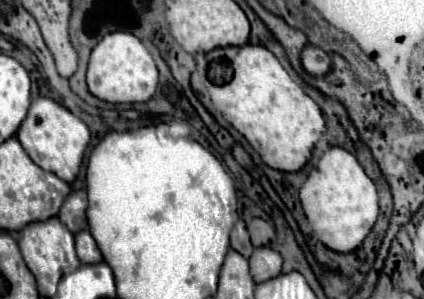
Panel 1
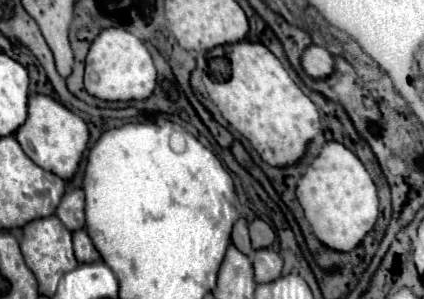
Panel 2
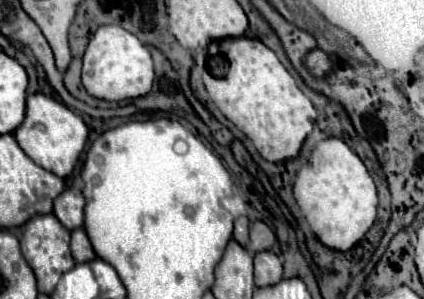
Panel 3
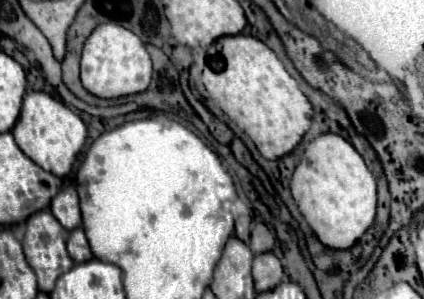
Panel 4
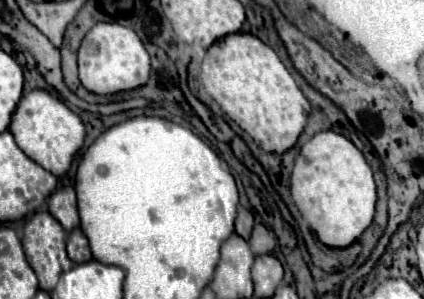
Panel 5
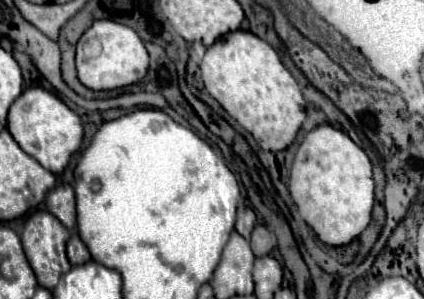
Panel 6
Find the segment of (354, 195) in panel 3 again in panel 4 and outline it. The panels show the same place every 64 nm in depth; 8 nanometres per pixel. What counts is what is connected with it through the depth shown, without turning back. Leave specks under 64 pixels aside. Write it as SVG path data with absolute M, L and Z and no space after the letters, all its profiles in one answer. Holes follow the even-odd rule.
M322 134L308 144L294 170L292 196L318 240L334 250L348 250L372 226L376 216L376 182L362 156L338 134Z

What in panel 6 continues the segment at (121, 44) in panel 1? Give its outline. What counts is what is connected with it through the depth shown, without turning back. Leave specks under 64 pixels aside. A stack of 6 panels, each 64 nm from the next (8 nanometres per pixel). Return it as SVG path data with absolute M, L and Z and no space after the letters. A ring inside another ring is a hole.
M96 20L78 40L76 48L76 70L80 82L96 92L116 90L140 82L148 72L148 52L140 36L118 22Z

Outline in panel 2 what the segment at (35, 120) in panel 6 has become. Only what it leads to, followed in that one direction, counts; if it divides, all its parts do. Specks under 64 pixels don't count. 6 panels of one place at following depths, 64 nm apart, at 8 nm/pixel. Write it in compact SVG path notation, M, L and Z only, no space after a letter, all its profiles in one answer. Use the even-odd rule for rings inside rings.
M32 96L28 100L28 118L26 122L16 130L16 140L20 142L22 150L28 154L28 158L60 176L62 180L70 180L80 164L80 158L86 150L88 144L88 126L84 124L84 120L76 114L72 114L66 106L62 106L60 102L56 102L50 96Z

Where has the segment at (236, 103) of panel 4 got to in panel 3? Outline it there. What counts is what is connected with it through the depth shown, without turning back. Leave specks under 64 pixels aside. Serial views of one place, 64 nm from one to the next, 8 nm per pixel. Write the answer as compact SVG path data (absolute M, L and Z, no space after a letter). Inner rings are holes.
M245 35L236 38L226 38L220 42L210 44L208 48L208 60L206 60L206 74L204 74L204 86L210 94L212 102L220 108L220 112L238 126L240 132L244 132L256 146L262 158L268 162L286 162L300 154L300 148L308 134L314 128L316 120L316 108L312 102L300 92L294 78L288 74L288 70L280 64L276 54L264 46L260 40L251 39Z

